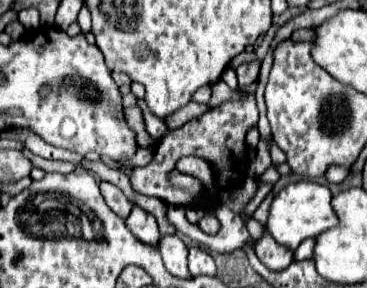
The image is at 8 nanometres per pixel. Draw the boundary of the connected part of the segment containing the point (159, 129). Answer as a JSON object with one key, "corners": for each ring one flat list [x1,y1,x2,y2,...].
{"corners":[[138,98,137,106,140,107,144,115,146,130,154,140,161,139,164,135,166,135,169,132,169,129,164,123,164,121,156,117,152,112,148,110,144,98]]}

